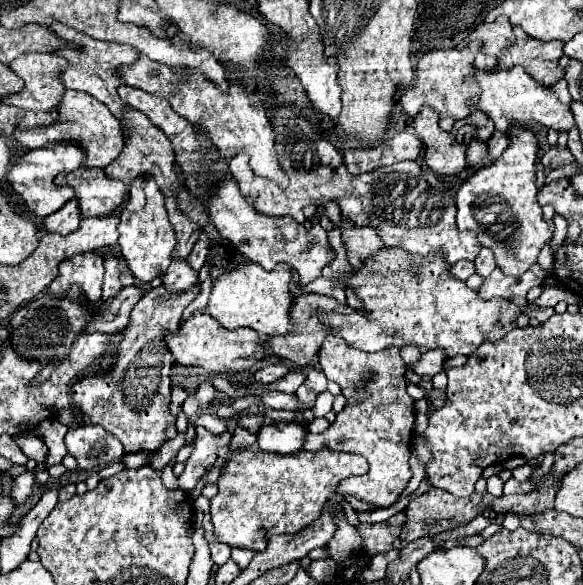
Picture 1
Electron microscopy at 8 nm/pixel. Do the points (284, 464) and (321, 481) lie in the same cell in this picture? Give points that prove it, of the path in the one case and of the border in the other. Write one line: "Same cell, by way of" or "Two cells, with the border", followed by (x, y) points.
Same cell, by way of (293, 465), (321, 480)

